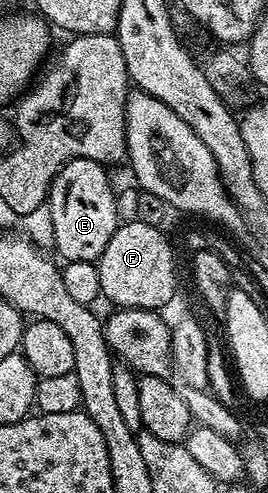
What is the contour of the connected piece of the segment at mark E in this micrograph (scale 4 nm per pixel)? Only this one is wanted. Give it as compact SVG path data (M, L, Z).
M74 157L58 170L48 189L46 204L54 223L52 243L64 261L99 261L102 251L106 251L106 243L110 243L110 235L114 235L118 224L118 193L112 190L108 172L94 159Z

